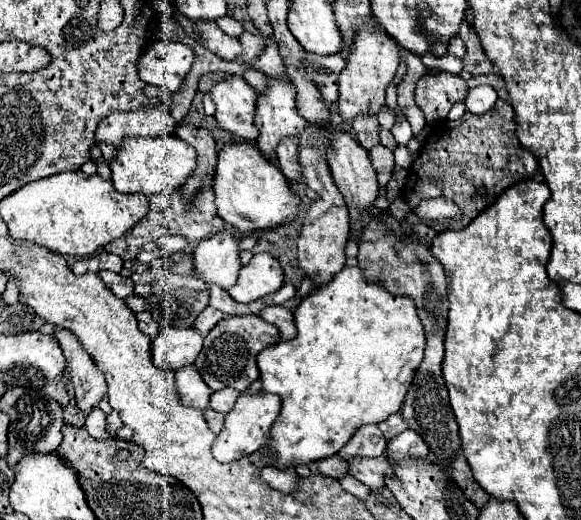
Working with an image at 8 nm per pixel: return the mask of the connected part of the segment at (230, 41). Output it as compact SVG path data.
M209 21L209 23L197 23L201 35L203 35L203 43L209 51L213 51L215 55L219 55L223 61L235 61L241 51L243 51L243 45L239 39L235 37L229 37L225 35L215 21Z

